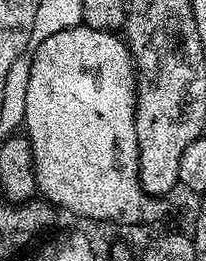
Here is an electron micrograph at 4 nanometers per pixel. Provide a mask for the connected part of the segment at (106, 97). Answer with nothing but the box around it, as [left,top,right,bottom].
[23,23,167,225]

